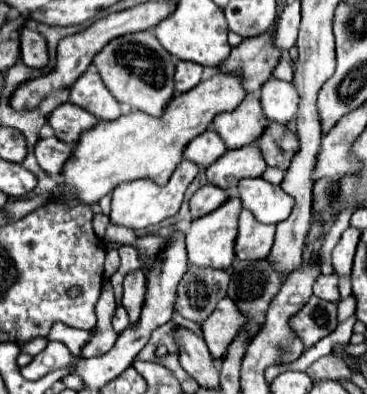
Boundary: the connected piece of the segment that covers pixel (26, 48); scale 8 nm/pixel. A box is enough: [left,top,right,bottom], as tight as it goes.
[21,27,47,67]

